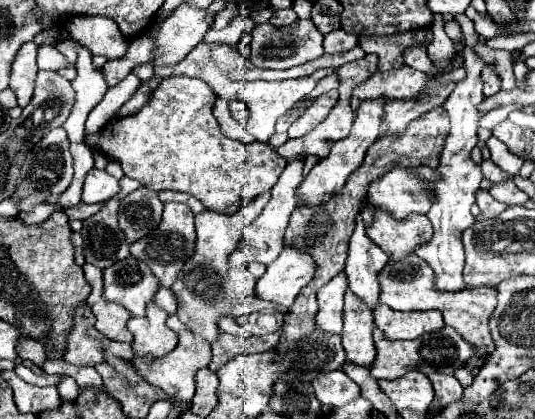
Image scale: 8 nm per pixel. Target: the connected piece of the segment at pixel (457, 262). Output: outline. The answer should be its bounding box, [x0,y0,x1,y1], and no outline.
[417,46,485,292]

